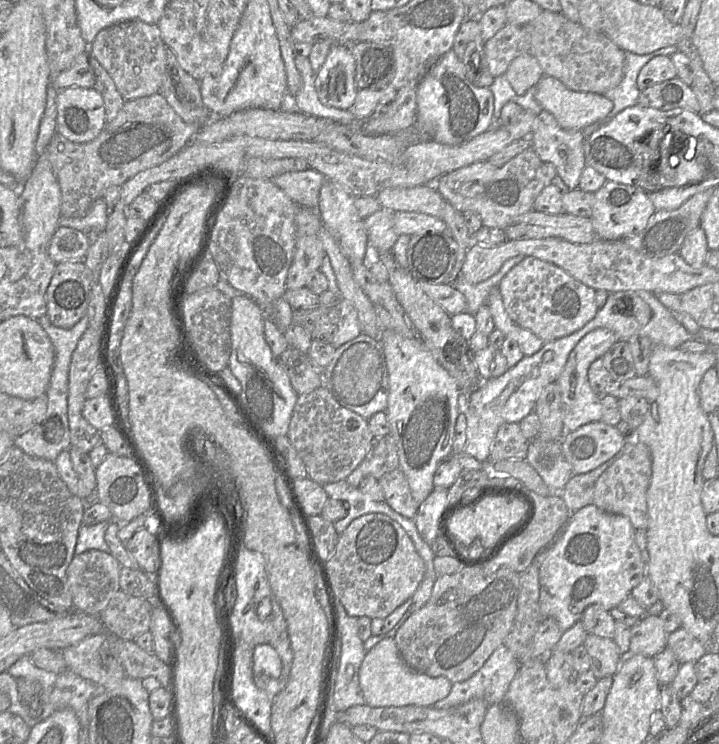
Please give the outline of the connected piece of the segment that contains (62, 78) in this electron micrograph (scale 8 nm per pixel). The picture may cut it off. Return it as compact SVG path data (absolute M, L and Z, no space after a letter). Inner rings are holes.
M88 52L79 54L68 69L51 78L50 85L56 90L69 87L94 88L95 76L89 64Z

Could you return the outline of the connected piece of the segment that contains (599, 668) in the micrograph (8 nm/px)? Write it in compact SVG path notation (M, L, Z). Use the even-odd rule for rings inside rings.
M588 633L583 645L591 657L590 670L597 679L615 675L624 655L613 639Z

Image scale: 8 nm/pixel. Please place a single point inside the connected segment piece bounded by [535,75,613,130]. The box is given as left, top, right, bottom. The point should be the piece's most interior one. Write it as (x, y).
(573, 110)

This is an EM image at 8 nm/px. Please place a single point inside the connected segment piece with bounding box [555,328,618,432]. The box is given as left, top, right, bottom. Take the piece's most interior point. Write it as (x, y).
(581, 405)

